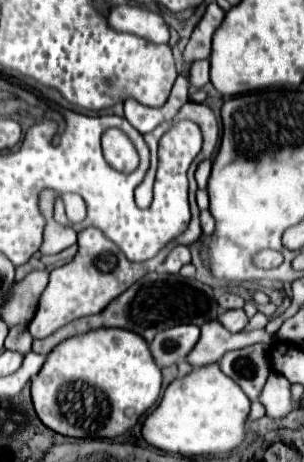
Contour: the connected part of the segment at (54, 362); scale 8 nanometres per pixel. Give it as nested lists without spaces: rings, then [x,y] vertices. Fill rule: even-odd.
[[[99,329],[77,335],[47,355],[43,371],[31,381],[31,397],[37,417],[55,433],[79,439],[113,439],[129,431],[139,417],[151,409],[161,393],[161,371],[155,365],[149,345],[141,335],[127,329]]]

